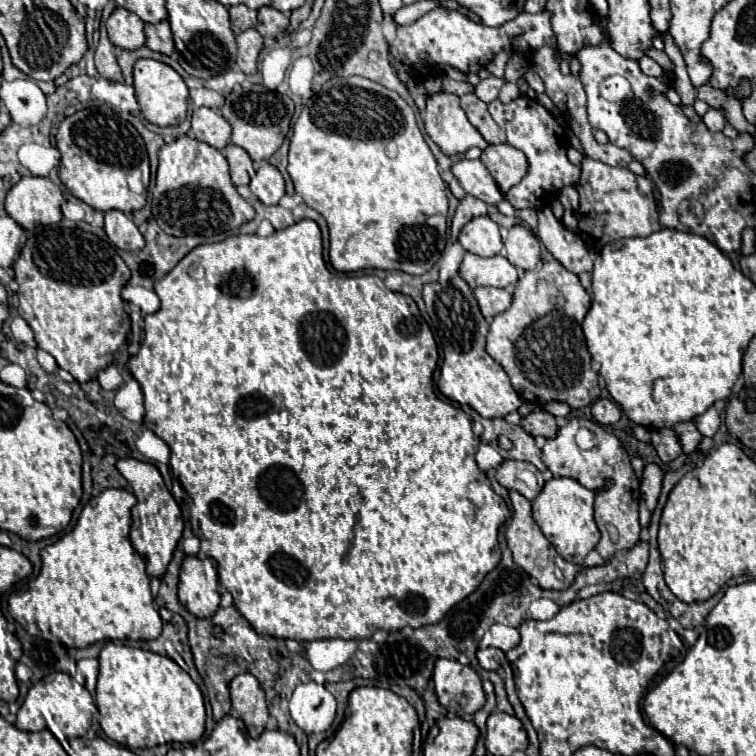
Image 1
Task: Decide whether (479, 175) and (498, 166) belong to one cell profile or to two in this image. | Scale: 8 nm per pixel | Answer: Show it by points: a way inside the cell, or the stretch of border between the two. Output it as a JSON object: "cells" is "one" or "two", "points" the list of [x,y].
{"cells":"two","points":[[480,159],[495,179],[495,182],[497,182],[501,192],[505,195]]}

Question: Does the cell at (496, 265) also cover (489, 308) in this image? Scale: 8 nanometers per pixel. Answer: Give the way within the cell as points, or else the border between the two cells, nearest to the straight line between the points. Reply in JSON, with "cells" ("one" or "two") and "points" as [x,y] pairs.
{"cells":"two","points":[[474,289],[480,287],[495,287],[504,289],[511,288]]}

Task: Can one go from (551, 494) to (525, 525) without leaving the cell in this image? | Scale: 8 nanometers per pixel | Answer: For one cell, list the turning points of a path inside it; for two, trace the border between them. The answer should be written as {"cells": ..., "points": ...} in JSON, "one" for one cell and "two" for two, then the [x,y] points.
{"cells":"two","points":[[530,501],[535,522],[539,525],[545,538],[555,547],[557,554],[562,559],[572,562],[581,568]]}

